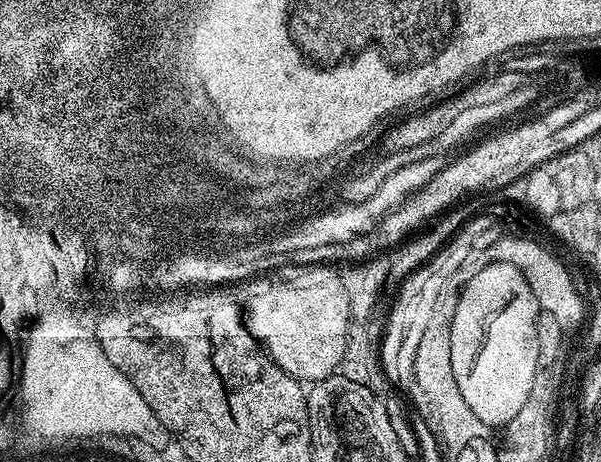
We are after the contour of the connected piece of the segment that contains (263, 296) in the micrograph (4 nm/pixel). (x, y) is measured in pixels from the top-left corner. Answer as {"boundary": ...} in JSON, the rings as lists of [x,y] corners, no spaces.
{"boundary":[[[333,265],[308,266],[299,269],[291,278],[258,276],[246,287],[244,321],[250,335],[257,338],[267,354],[284,372],[306,384],[329,378],[339,369],[344,356],[346,333],[349,324],[349,292],[344,278],[337,274]]]}

